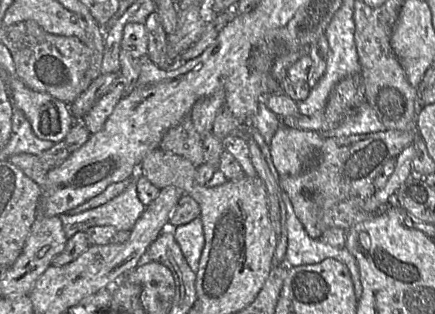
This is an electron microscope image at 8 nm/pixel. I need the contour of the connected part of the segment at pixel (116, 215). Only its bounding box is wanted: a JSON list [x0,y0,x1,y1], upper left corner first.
[59,178,146,239]

